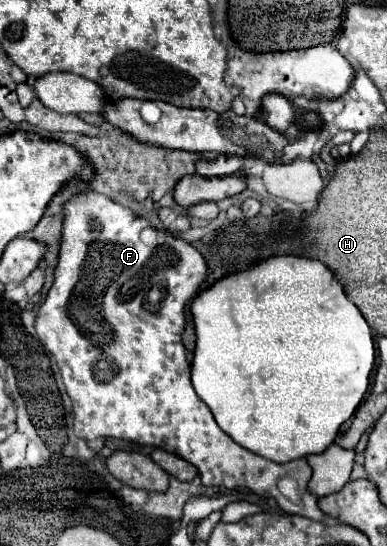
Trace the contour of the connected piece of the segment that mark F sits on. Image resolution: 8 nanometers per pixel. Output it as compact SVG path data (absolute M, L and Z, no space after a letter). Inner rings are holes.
M85 191L73 195L65 203L55 279L37 311L35 329L59 365L63 385L73 403L75 435L81 439L117 437L141 445L161 447L193 463L199 469L203 485L223 485L227 489L247 487L257 495L275 497L279 507L291 515L323 521L323 511L317 507L317 497L307 491L307 483L311 479L311 467L307 461L299 459L279 465L247 451L219 429L211 409L207 409L191 387L189 363L181 343L181 333L185 329L183 311L185 303L197 293L205 275L205 259L191 243L173 237L163 229L151 227L145 217L111 201L109 197L95 191ZM97 361L109 361L113 371L95 371ZM281 477L297 479L301 503L295 505L279 493L277 481Z

